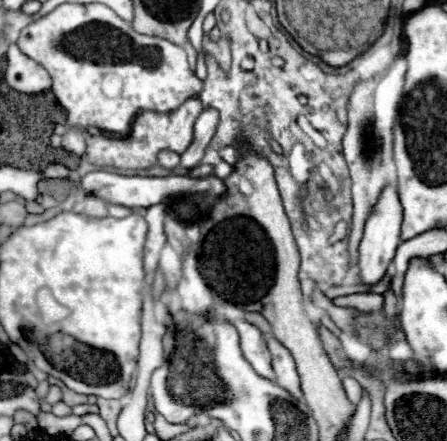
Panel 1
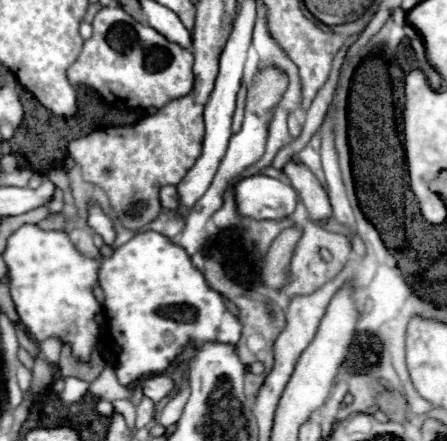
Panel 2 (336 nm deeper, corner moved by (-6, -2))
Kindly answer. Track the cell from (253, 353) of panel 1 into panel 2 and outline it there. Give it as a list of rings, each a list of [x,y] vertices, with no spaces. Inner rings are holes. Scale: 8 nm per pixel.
[[[154,230],[138,232],[130,242],[116,248],[110,258],[102,260],[100,288],[106,294],[104,308],[108,318],[108,330],[118,352],[118,362],[114,370],[120,384],[130,384],[138,378],[164,372],[170,362],[180,354],[182,346],[190,340],[194,340],[196,344],[204,340],[236,344],[242,336],[240,320],[224,306],[222,296],[208,288],[202,272],[192,266],[186,250]]]

